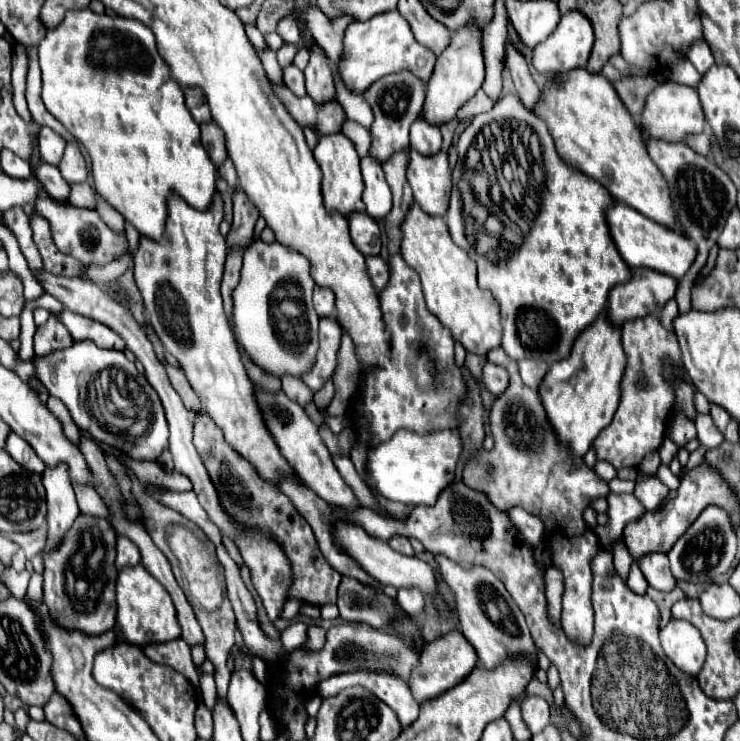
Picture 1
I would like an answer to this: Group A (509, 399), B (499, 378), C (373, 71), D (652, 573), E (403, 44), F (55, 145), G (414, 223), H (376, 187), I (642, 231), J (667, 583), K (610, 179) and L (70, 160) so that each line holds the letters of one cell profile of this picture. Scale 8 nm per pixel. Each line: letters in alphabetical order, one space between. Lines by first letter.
A
B
C E
D J
F
G
H
I
K
L

